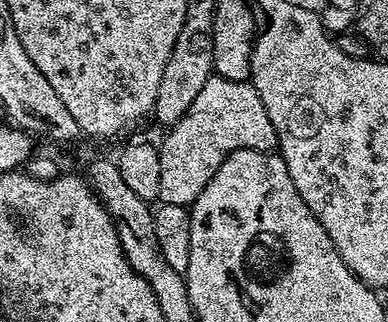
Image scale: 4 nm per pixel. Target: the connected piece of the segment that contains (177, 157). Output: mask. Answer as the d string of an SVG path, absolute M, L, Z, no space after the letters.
M214 74L202 86L198 98L186 110L186 114L176 124L167 129L164 141L158 144L161 158L161 173L159 175L160 195L159 203L174 206L190 206L206 190L206 182L214 178L218 166L234 150L253 148L263 152L271 152L277 147L276 131L270 122L270 114L266 114L266 106L262 106L262 98L258 98L258 90L248 81L228 81L224 77Z

